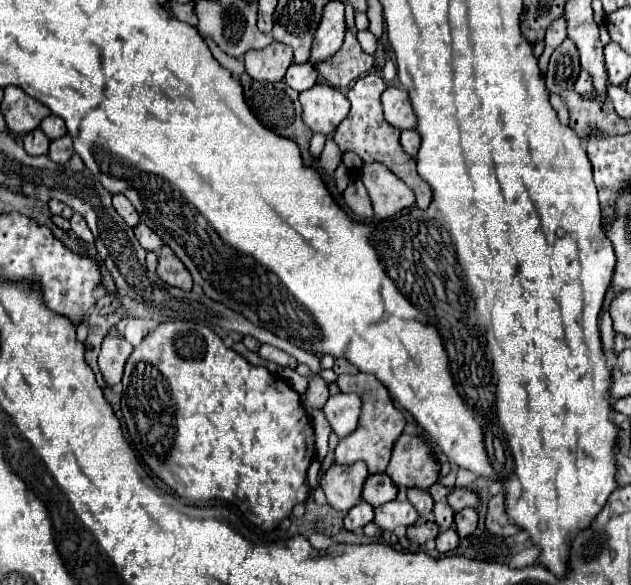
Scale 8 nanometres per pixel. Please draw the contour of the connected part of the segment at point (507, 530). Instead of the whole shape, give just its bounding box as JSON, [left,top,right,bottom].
[486,494,518,536]

